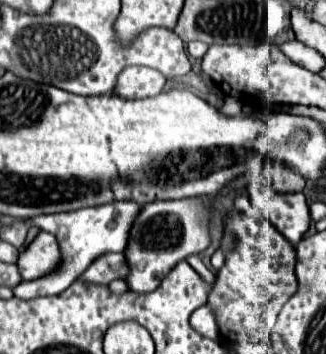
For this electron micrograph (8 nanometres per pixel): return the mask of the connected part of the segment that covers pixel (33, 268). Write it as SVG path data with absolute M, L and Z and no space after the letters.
M41 231L22 251L16 264L25 281L47 275L61 261L59 245L51 233Z

